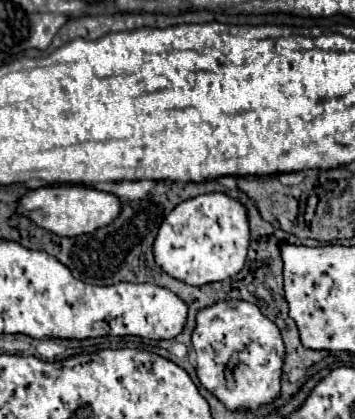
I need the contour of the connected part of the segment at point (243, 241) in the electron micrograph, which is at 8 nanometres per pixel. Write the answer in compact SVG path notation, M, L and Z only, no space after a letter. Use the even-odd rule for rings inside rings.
M206 193L180 203L162 221L154 241L154 259L174 279L188 285L206 285L240 273L248 247L250 225L246 207L224 193Z

